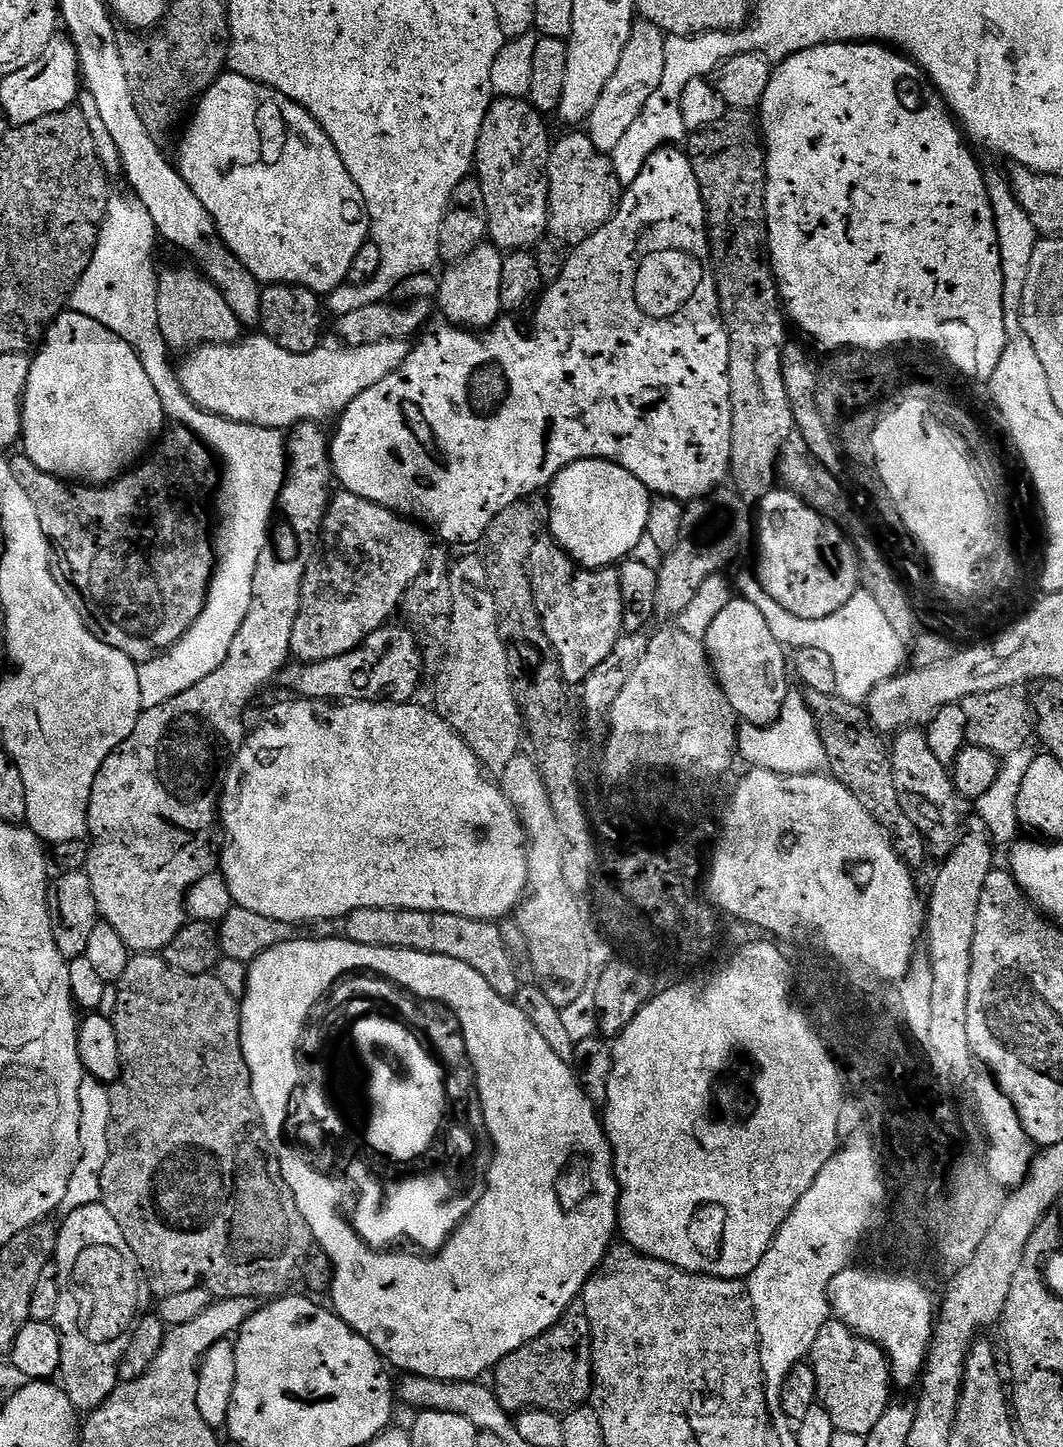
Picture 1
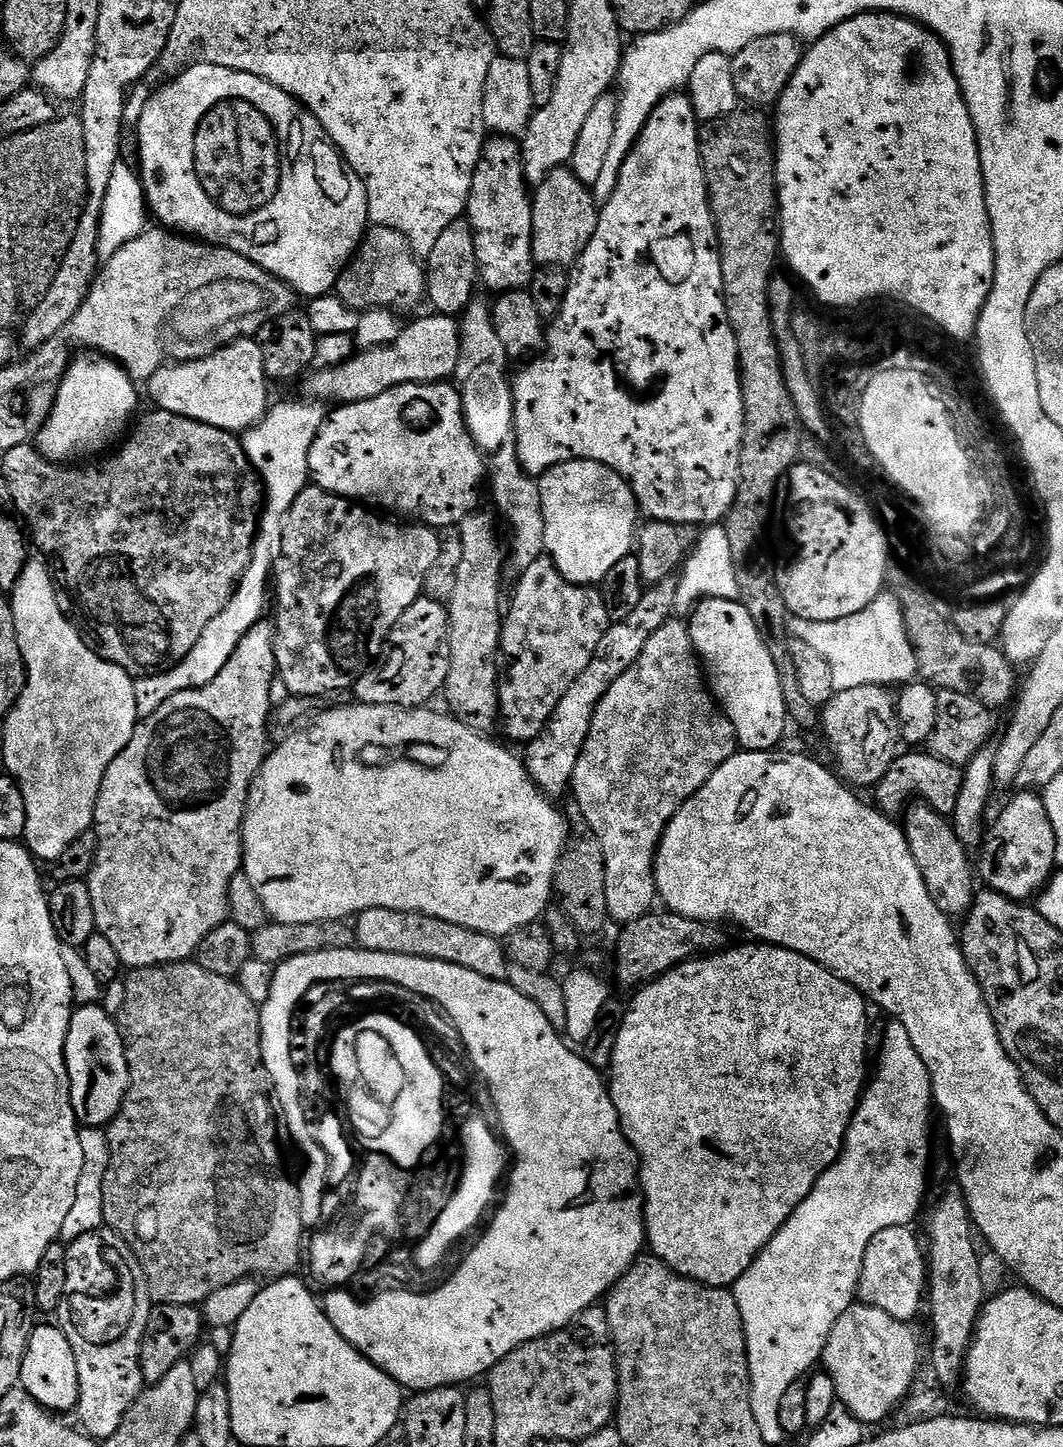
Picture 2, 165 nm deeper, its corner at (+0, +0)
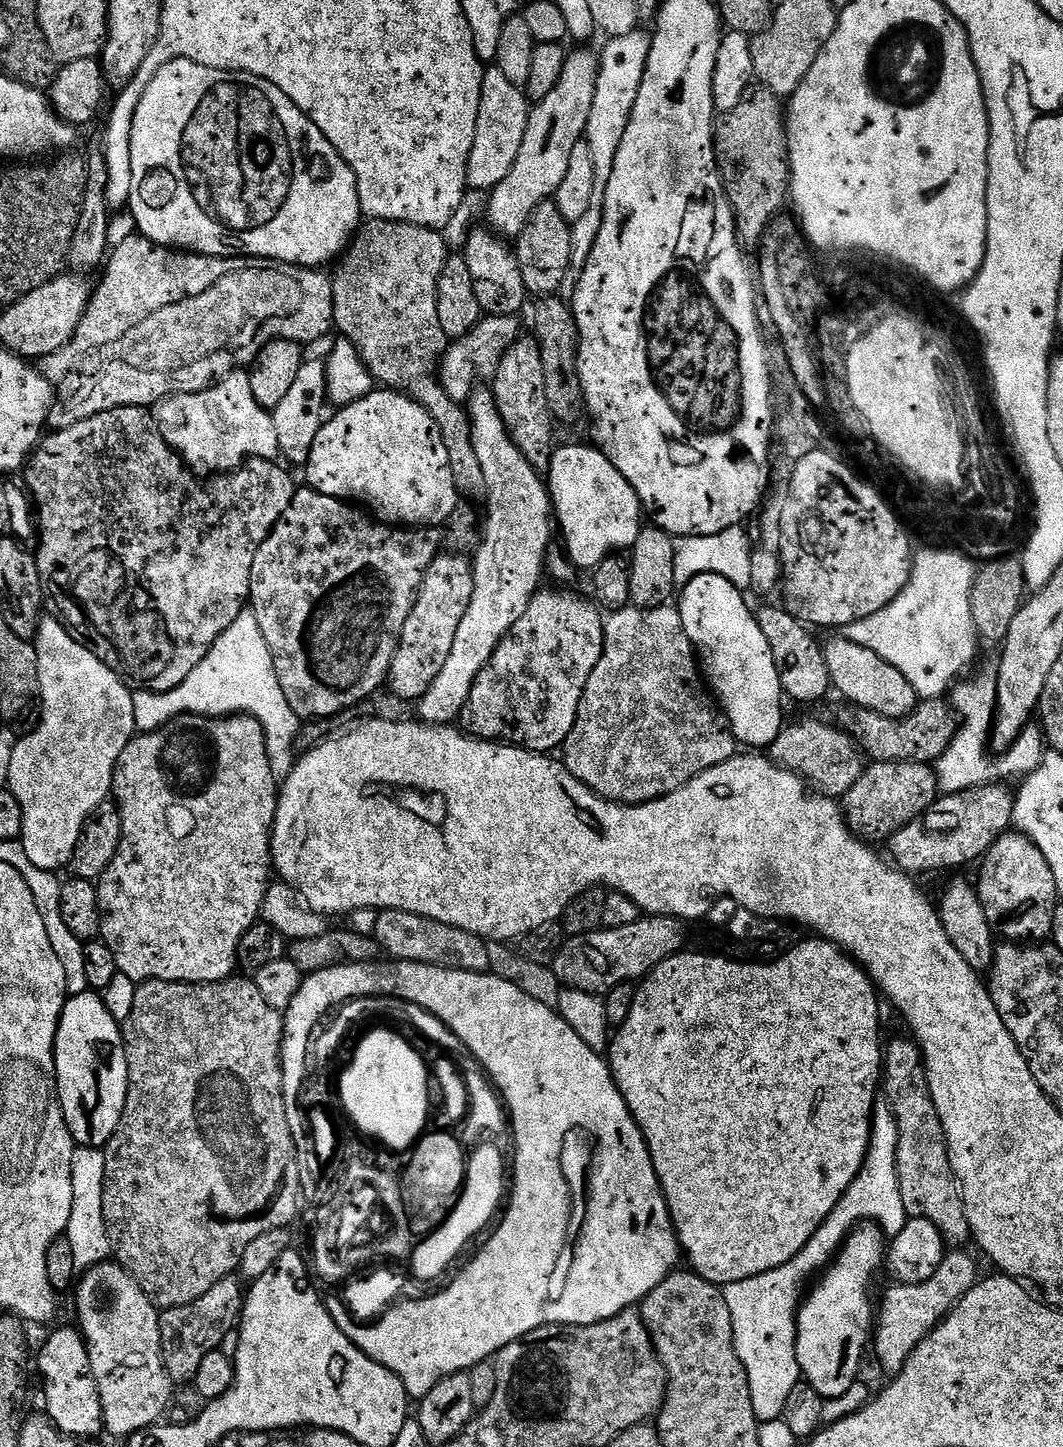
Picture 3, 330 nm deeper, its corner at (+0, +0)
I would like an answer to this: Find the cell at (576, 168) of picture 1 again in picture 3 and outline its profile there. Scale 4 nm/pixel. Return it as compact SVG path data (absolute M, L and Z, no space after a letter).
M549 202L534 210L530 222L526 222L520 235L515 237L514 251L522 270L522 282L529 294L539 298L559 293L572 268L572 225L562 218L556 203Z

